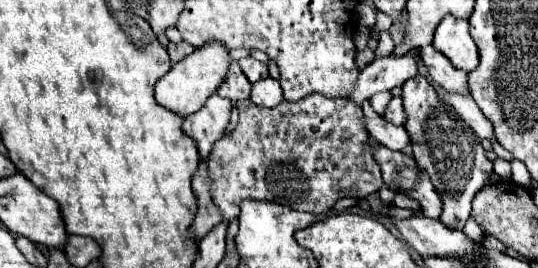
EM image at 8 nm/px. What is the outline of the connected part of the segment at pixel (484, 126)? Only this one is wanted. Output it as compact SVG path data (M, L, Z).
M440 90L438 98L444 104L452 106L456 110L456 114L476 132L478 138L494 138L492 124L488 122L488 118L484 118L484 114L480 112L480 108L474 102L470 92L462 92L460 94L460 92L444 92L444 90Z

